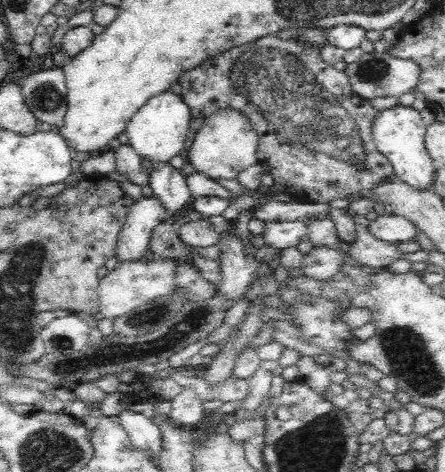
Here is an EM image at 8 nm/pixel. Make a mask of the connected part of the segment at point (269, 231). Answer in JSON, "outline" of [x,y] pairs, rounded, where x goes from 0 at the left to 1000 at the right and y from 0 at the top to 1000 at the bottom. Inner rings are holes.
{"outline":[[[681,466],[598,468],[593,483],[596,519],[629,530],[667,521],[681,500],[694,498]]]}

